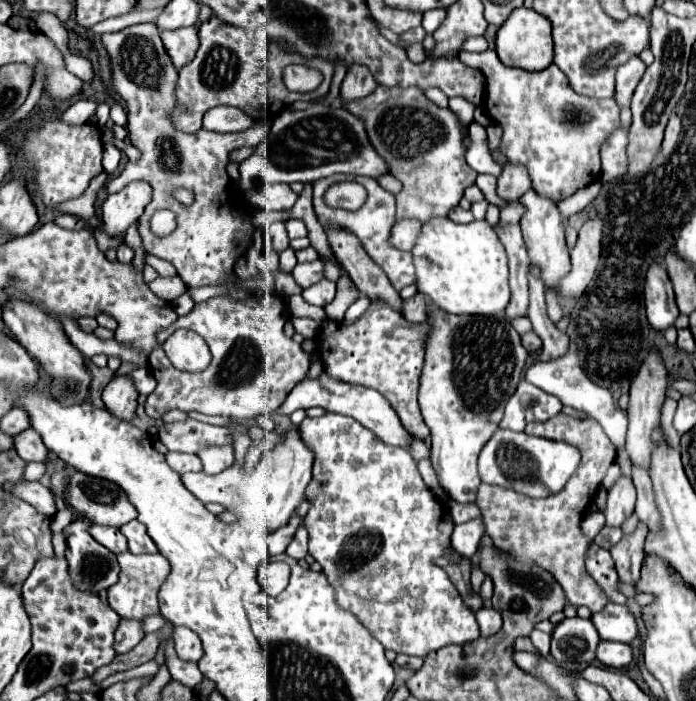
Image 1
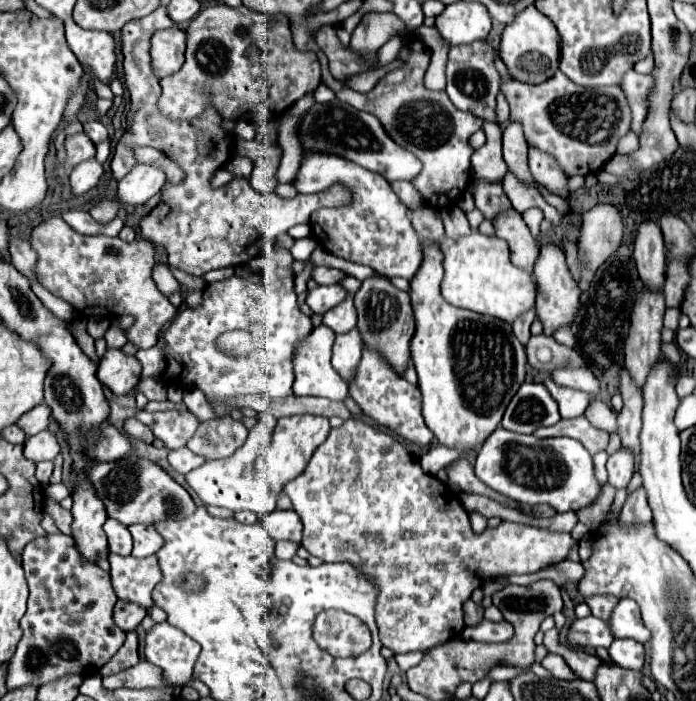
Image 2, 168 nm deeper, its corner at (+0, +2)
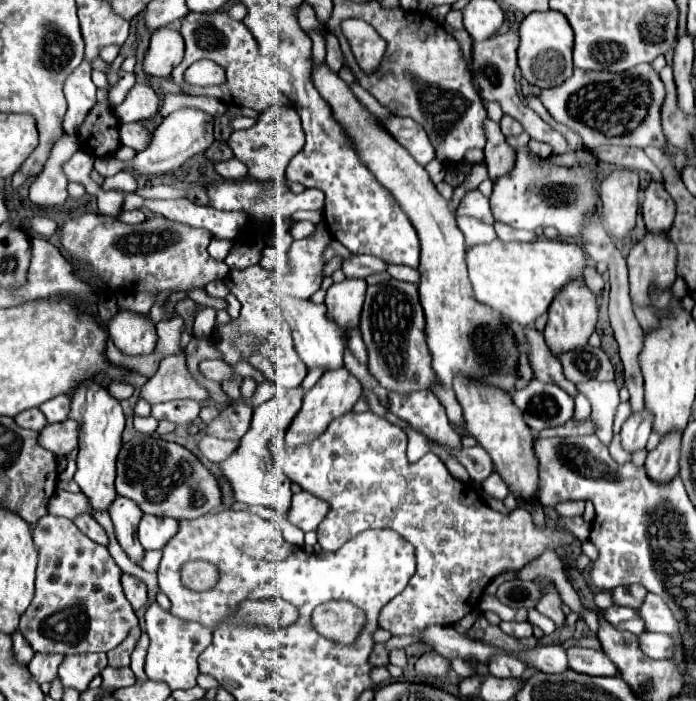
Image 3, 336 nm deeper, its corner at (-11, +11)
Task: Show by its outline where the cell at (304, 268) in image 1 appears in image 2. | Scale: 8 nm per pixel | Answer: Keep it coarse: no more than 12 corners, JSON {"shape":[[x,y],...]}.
{"shape":[[317,267],[313,279],[319,285],[333,285],[347,277],[341,269]]}

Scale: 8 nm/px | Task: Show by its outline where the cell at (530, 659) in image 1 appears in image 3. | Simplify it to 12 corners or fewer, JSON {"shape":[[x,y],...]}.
{"shape":[[568,648],[568,666],[588,676],[618,676],[600,650]]}

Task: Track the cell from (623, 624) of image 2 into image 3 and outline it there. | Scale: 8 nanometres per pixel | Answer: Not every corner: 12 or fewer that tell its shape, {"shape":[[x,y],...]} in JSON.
{"shape":[[648,592],[638,614],[648,632],[676,634],[660,596]]}

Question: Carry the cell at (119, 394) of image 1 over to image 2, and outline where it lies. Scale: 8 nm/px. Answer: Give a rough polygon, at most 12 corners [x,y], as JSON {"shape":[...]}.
{"shape":[[107,349],[97,377],[115,395],[139,383],[141,363]]}

